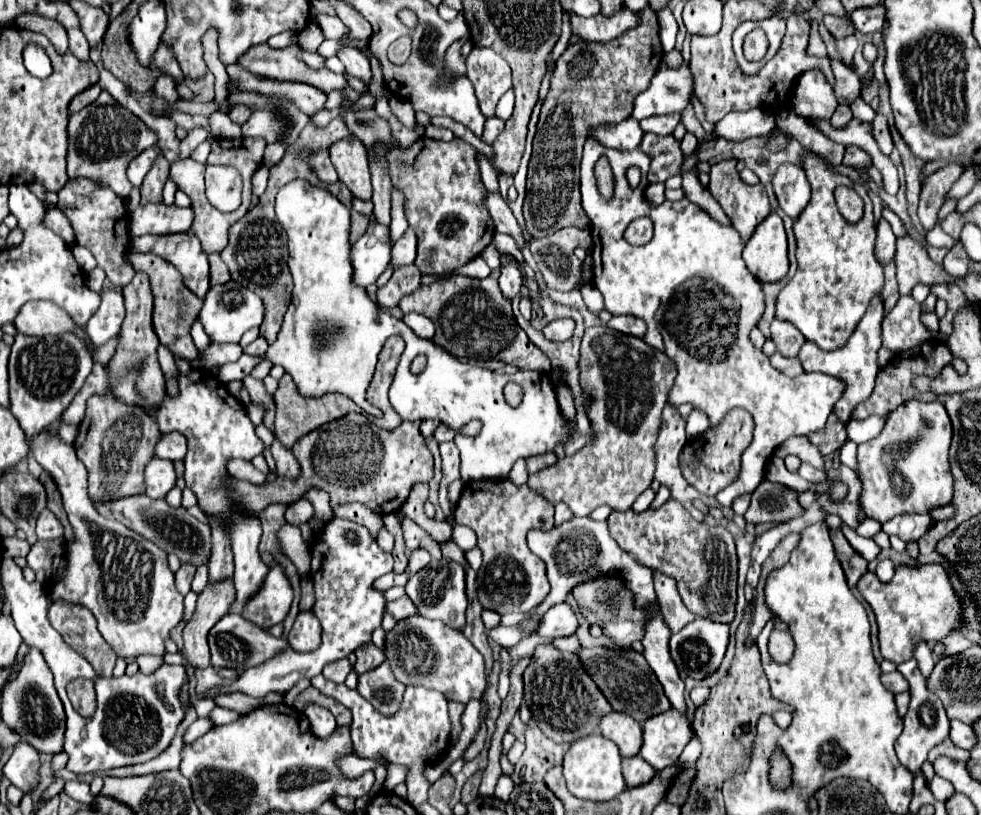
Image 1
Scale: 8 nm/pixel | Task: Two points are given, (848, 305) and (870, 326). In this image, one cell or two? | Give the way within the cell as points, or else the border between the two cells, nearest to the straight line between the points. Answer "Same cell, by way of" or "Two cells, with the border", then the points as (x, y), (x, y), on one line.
Two cells, with the border (807, 341), (814, 343), (815, 347), (821, 348), (823, 351), (839, 350), (849, 342), (850, 336), (865, 316), (873, 297), (881, 295)

